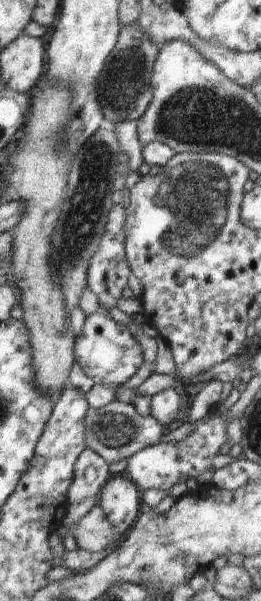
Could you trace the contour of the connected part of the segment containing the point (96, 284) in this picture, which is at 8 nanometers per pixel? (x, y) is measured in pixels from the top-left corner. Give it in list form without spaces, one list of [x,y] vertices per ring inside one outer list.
[[[114,204],[108,213],[104,234],[101,236],[96,252],[89,259],[86,271],[87,287],[95,292],[100,305],[107,311],[110,307],[117,305],[122,296],[121,292],[128,285],[129,276],[132,275],[124,248],[126,235],[123,224],[125,220],[126,209],[123,208],[122,204]]]

